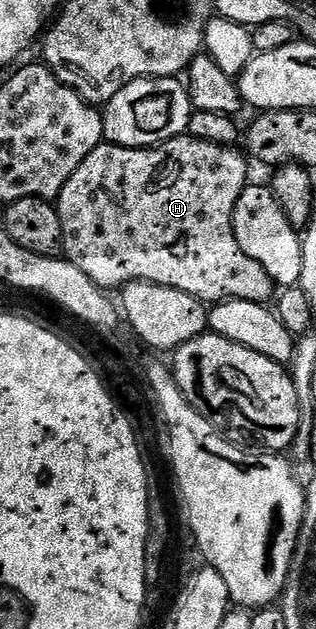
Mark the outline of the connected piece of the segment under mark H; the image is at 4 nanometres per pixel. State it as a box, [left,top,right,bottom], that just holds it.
[56,133,276,305]

